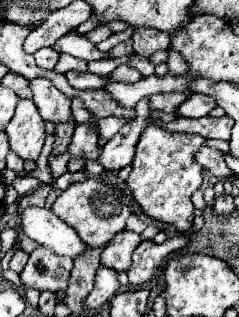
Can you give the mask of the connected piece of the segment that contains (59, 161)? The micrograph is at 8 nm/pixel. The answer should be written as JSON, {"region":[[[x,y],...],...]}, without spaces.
{"region":[[[69,154],[63,156],[51,156],[49,158],[49,168],[51,168],[51,176],[59,178],[61,174],[67,172],[67,162],[69,162]]]}

